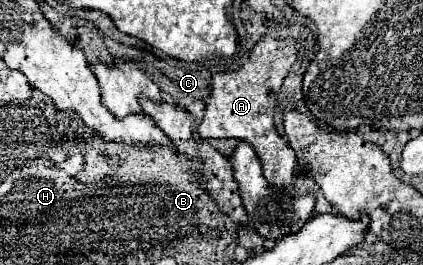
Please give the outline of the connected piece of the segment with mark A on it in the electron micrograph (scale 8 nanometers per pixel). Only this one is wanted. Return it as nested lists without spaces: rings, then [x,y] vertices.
[[[261,37],[251,49],[245,65],[241,65],[237,71],[213,75],[205,117],[197,127],[201,139],[231,137],[231,139],[247,141],[261,159],[265,179],[275,187],[289,187],[295,177],[295,165],[297,165],[293,149],[283,141],[283,137],[277,133],[273,123],[277,93],[295,57],[297,57],[297,49],[293,39]]]

